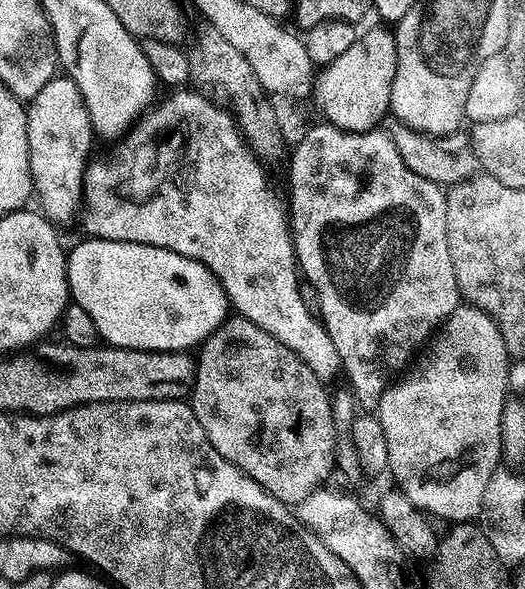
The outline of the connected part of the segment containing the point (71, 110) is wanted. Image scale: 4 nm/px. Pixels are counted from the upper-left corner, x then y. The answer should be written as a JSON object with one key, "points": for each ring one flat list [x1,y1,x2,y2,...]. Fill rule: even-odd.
{"points":[[58,74,43,86,43,90,39,90,39,94,35,94,33,100,28,101,25,118,36,207,54,226,62,226,76,212,78,215,83,204,85,169,95,141,87,108,75,82,64,74]]}

